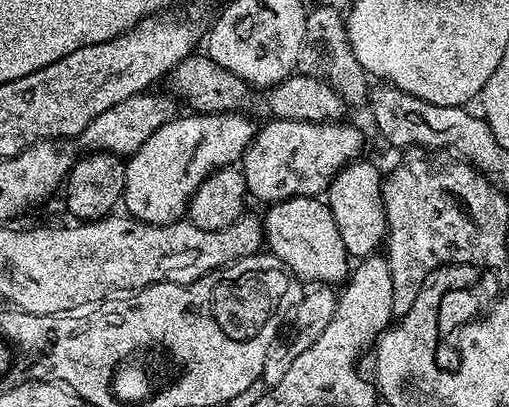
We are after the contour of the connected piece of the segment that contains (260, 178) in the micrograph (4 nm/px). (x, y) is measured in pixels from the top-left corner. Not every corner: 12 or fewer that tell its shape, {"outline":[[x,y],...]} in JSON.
{"outline":[[272,119],[244,151],[264,205],[320,197],[364,135],[348,121]]}

